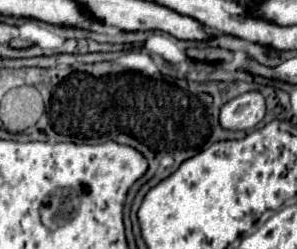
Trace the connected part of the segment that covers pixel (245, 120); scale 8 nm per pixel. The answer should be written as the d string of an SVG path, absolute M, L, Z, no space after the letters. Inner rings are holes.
M259 91L243 93L221 107L219 123L223 129L243 131L253 129L265 115L265 99Z

